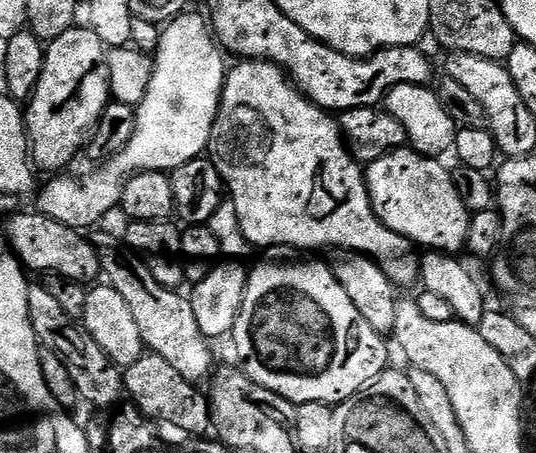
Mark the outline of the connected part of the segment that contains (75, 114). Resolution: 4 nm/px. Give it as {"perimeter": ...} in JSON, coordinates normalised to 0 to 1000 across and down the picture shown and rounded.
{"perimeter":[[[166,57],[121,66],[121,75],[86,99],[78,157],[47,230],[54,333],[67,373],[95,380],[88,384],[108,382],[138,358],[153,327],[157,333],[179,274],[211,221],[201,177],[201,113]]]}

